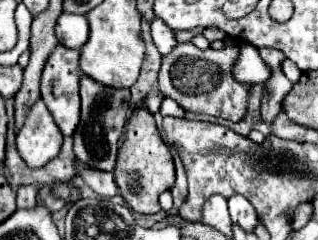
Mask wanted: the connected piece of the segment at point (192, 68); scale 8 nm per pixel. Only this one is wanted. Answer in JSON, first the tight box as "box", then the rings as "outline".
{"box":[158,39,250,121],"outline":[[[226,39],[222,49],[206,49],[206,51],[198,49],[190,41],[180,43],[168,55],[162,57],[158,87],[164,97],[172,97],[184,109],[240,121],[246,111],[250,85],[238,83],[232,77],[230,67],[236,61],[236,57],[238,57],[238,47],[232,43],[232,39]]]}

